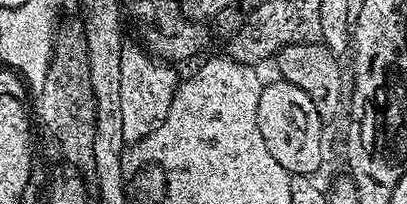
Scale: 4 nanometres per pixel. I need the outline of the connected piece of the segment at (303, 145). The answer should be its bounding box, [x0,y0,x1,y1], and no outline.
[256,78,324,176]

